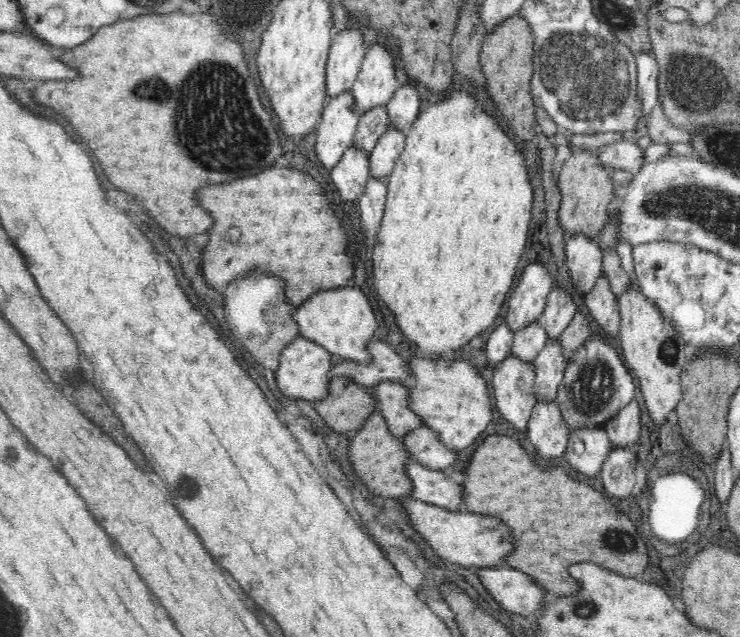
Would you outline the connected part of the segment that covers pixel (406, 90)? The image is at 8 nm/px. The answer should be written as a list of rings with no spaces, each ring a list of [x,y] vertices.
[[[410,85],[398,86],[385,106],[388,113],[388,128],[406,134],[411,124],[418,118],[419,108],[418,89]]]

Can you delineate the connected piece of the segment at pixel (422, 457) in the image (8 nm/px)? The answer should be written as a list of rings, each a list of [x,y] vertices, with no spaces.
[[[421,425],[400,437],[408,456],[432,470],[443,470],[458,462],[458,453],[440,442],[438,435]]]

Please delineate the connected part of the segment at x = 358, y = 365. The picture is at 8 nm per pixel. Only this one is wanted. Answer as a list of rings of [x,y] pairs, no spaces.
[[[373,339],[370,340],[370,342],[366,342],[366,349],[368,349],[368,353],[370,353],[370,360],[368,360],[368,362],[332,358],[332,367],[330,368],[329,374],[336,377],[346,377],[363,387],[376,386],[376,384],[384,381],[401,382],[410,376],[410,371],[408,371],[408,367],[406,367],[408,359],[402,357],[402,355],[387,342]]]

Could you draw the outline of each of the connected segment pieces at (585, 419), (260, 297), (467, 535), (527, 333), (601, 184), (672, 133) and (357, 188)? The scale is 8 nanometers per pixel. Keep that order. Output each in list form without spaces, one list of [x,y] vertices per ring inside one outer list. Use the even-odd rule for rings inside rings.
[[[596,333],[587,338],[566,367],[556,404],[568,428],[575,431],[604,427],[636,396],[636,386],[628,367],[623,364],[616,349],[608,345],[608,340]]]
[[[252,272],[228,284],[228,288],[223,286],[221,290],[224,293],[224,316],[230,334],[242,348],[246,348],[254,356],[260,366],[276,370],[282,348],[298,337],[296,321],[292,319],[294,306],[284,299],[284,282],[274,276]]]
[[[406,496],[402,498],[402,509],[408,514],[408,526],[420,536],[432,554],[445,562],[470,568],[502,567],[502,556],[512,552],[512,538],[508,527],[496,518],[480,514],[446,510]]]
[[[533,322],[528,327],[513,334],[511,352],[522,362],[532,363],[545,347],[548,337],[539,322]]]
[[[573,148],[573,154],[566,160],[559,172],[558,188],[562,192],[562,202],[558,210],[558,220],[564,230],[564,238],[586,235],[596,239],[608,222],[608,206],[614,198],[612,170],[602,167],[588,150]]]
[[[661,99],[649,114],[648,123],[648,136],[653,144],[670,143],[670,144],[686,144],[690,145],[692,142],[692,135],[689,131],[676,128],[664,114],[663,104]]]
[[[349,147],[336,166],[330,171],[332,184],[336,184],[338,196],[344,204],[354,204],[364,194],[367,185],[369,154]]]

